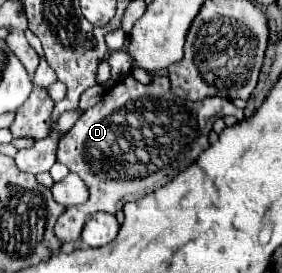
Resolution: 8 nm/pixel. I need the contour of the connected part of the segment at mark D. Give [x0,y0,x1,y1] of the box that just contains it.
[55,75,229,243]

